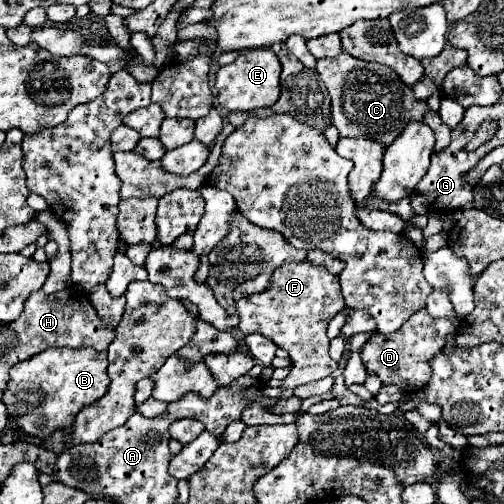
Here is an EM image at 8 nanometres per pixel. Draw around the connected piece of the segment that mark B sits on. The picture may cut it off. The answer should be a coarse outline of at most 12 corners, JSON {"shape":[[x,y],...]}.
{"shape":[[48,348],[12,368],[2,402],[48,440],[110,384],[106,352]]}

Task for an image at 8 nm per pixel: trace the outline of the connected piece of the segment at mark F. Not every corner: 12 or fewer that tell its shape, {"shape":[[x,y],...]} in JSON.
{"shape":[[308,260],[238,300],[240,332],[290,354],[282,390],[330,376],[338,276]]}

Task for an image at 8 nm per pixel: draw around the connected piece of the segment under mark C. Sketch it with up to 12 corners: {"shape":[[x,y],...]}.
{"shape":[[318,60],[340,136],[388,146],[428,104],[386,66]]}

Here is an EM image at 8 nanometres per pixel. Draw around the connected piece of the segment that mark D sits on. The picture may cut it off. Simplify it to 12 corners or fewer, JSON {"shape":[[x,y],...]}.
{"shape":[[412,314],[360,350],[368,374],[418,392],[456,318]]}

